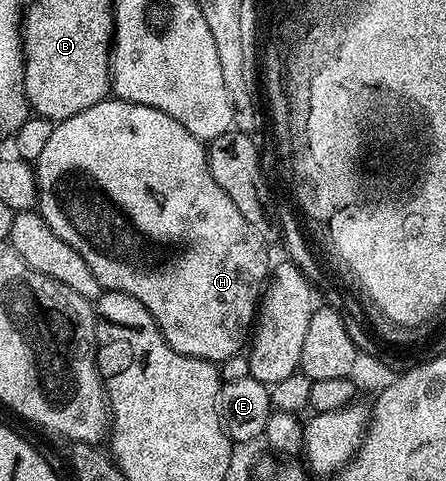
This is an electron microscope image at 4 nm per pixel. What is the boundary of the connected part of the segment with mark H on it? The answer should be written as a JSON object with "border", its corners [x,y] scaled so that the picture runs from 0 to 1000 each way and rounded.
{"border":[[[242,200],[229,212],[209,216],[209,225],[191,225],[191,233],[173,233],[173,241],[155,241],[141,254],[123,256],[119,283],[110,283],[101,308],[92,314],[87,335],[76,339],[78,372],[87,393],[83,435],[96,455],[200,549],[209,574],[217,574],[224,597],[233,605],[260,603],[298,615],[298,624],[316,624],[343,657],[352,682],[370,709],[397,732],[415,740],[448,744],[484,757],[504,751],[513,740],[538,734],[556,717],[558,696],[576,659],[576,638],[603,578],[603,545],[599,553],[599,520],[590,514],[592,497],[531,441],[531,424],[504,407],[496,383],[478,374],[478,358],[469,358],[464,339],[464,304],[424,274],[388,241],[370,241],[370,233],[352,233],[352,225],[334,225],[325,216],[298,216],[256,200]]]}

